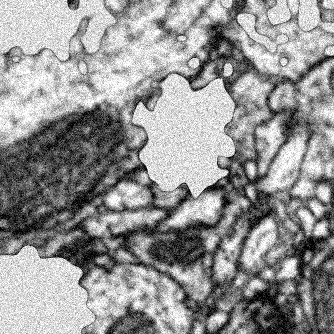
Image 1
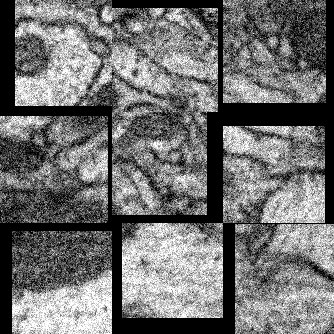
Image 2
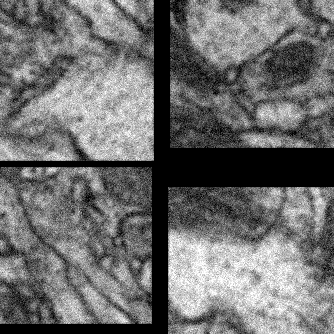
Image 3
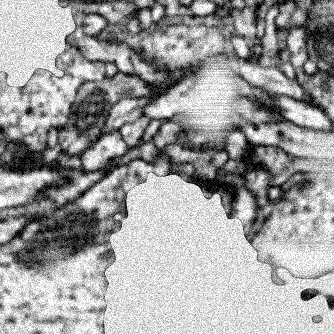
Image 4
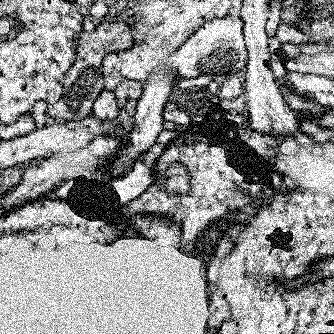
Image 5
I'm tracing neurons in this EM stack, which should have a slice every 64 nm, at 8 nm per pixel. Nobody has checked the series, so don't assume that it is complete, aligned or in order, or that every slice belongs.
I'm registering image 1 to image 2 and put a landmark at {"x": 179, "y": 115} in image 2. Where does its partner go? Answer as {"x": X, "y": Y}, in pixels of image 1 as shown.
{"x": 238, "y": 171}

